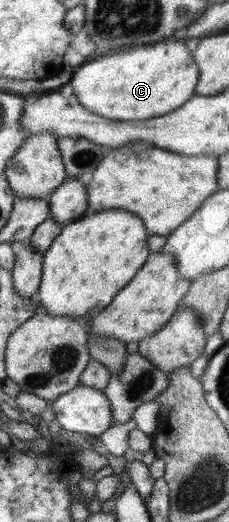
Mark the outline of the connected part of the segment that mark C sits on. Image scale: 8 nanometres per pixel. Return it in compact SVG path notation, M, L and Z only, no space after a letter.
M170 37L167 40L155 42L153 45L141 45L141 47L127 48L127 51L119 50L105 55L97 61L85 61L74 70L70 84L74 96L91 113L95 113L106 119L119 122L132 122L161 117L170 111L181 107L191 96L198 82L199 68L195 63L192 53L185 46L185 39L177 40Z

